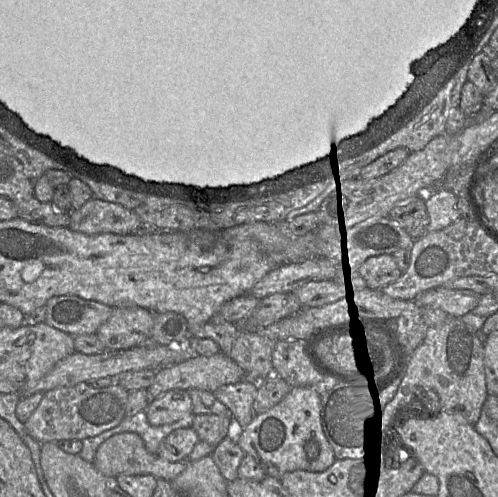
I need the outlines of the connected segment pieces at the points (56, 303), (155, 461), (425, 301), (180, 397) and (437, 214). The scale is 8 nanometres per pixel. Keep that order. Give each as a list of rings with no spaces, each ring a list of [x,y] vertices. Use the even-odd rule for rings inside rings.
[[[75,295],[55,296],[45,305],[45,323],[67,334],[94,334],[112,315],[114,308]]]
[[[134,432],[114,435],[102,443],[96,451],[93,464],[109,480],[114,480],[119,475],[152,475],[157,479],[172,481],[186,468],[185,462],[170,462],[150,453],[142,438]]]
[[[438,287],[422,292],[414,301],[423,308],[439,308],[449,316],[461,318],[475,309],[480,296],[470,290]]]
[[[170,390],[151,400],[146,409],[152,426],[171,424],[193,417],[192,399],[188,391]]]
[[[448,189],[425,191],[426,207],[430,217],[429,231],[442,230],[461,218],[458,197]]]

